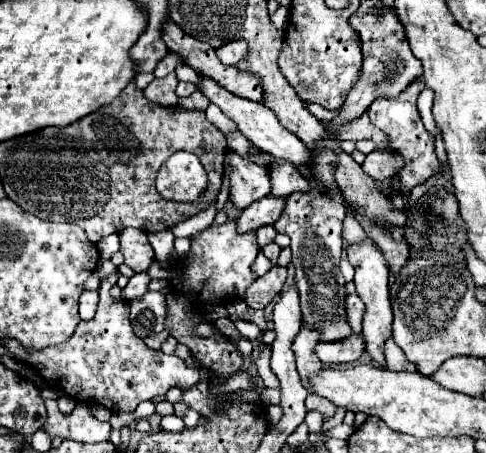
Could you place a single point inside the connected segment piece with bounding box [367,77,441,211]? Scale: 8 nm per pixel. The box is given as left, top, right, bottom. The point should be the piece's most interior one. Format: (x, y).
(399, 118)

